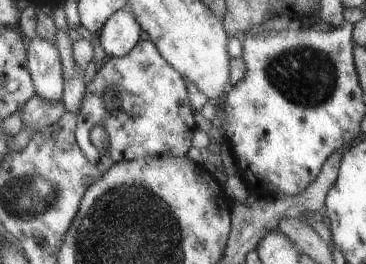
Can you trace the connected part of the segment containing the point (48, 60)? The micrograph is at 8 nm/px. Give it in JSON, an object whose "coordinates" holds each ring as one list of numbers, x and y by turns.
{"coordinates":[[38,34,31,39,28,68,37,96,49,102,59,102,62,98,63,66,51,40,39,38]]}

